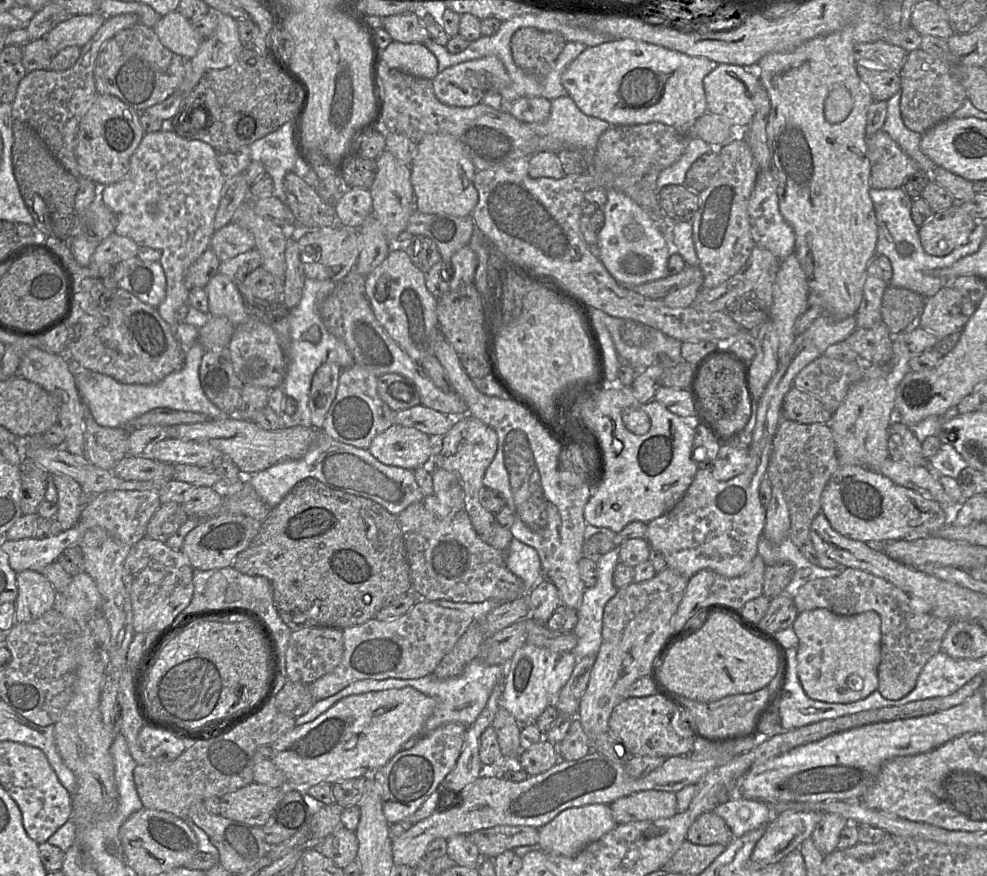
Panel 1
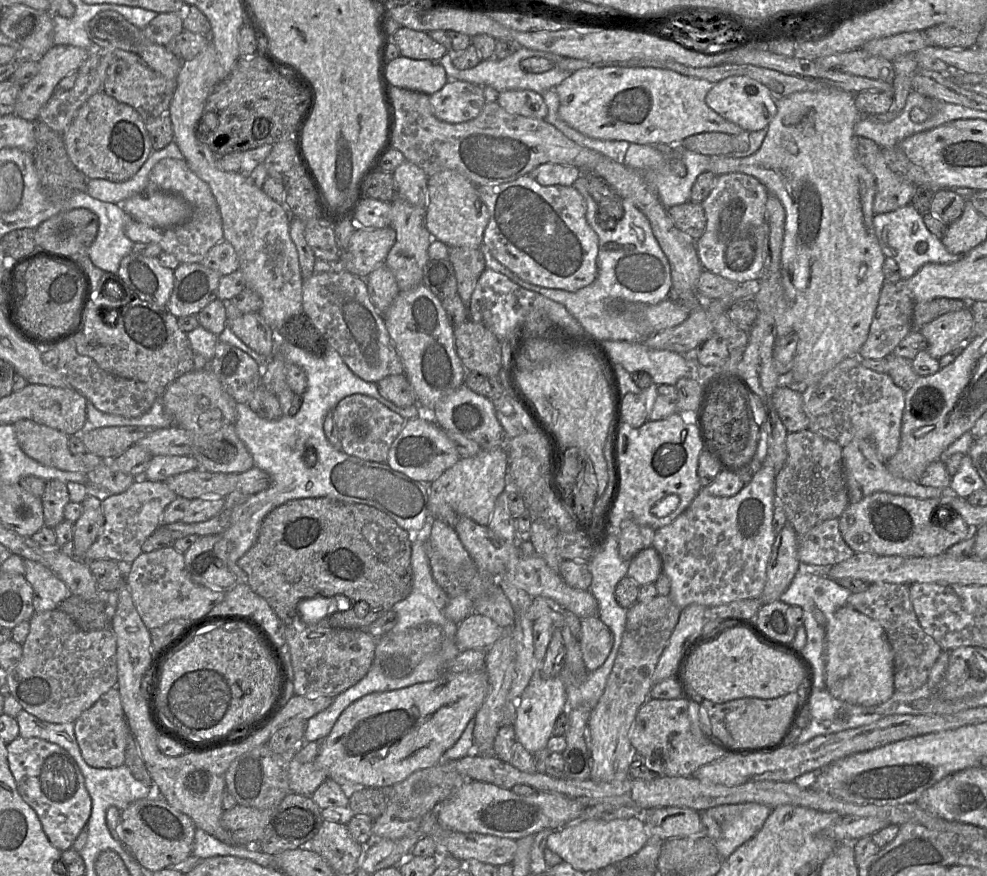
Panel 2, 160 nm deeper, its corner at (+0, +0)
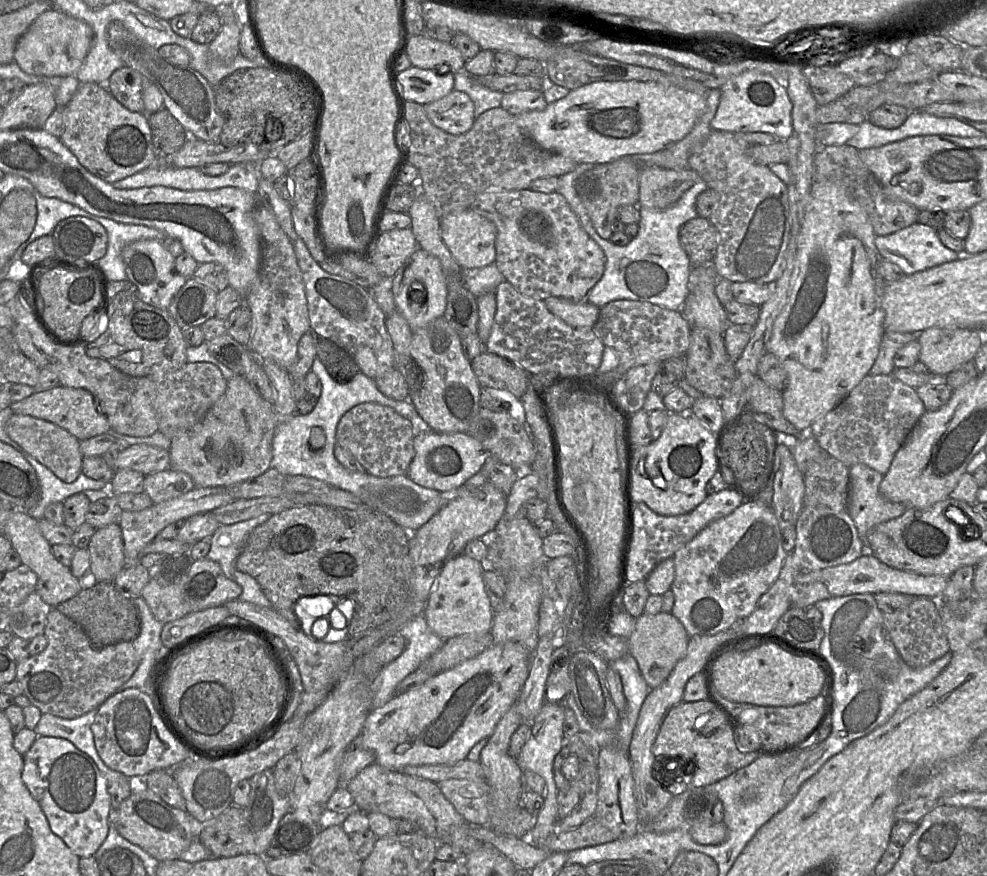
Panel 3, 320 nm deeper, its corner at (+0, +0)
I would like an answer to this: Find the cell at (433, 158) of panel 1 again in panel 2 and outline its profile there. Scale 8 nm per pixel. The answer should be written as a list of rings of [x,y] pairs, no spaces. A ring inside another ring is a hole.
[[[444,170],[428,177],[427,188],[424,223],[432,239],[435,238],[448,247],[479,248],[483,244],[489,213],[477,194],[477,186],[457,172]]]

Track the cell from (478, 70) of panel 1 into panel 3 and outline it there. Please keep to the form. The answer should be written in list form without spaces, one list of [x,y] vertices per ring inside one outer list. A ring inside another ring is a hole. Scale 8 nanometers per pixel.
[[[452,90],[424,107],[429,120],[452,135],[466,133],[475,122],[474,104],[468,94],[462,91]]]

